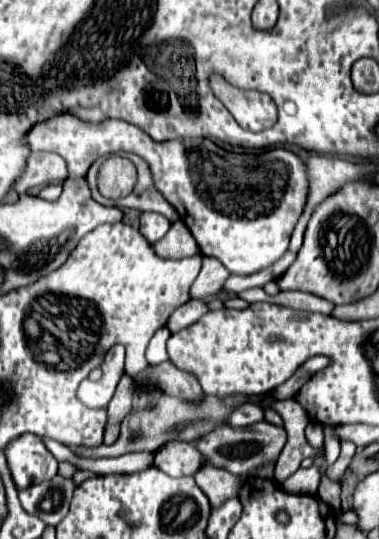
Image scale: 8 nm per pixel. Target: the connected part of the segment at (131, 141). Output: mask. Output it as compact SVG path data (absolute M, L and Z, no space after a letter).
M55 115L37 127L29 129L29 149L31 151L53 151L61 155L67 161L69 177L81 177L87 173L91 163L103 155L127 151L143 157L153 173L157 189L165 195L165 199L177 209L181 221L187 225L191 235L195 237L197 245L201 247L203 255L219 259L231 273L235 275L251 275L255 271L261 271L269 267L275 259L279 259L287 247L289 247L289 237L297 225L297 219L301 217L305 203L307 203L307 191L309 191L309 181L307 181L307 165L305 161L283 147L275 149L265 149L255 153L233 153L217 147L211 139L175 139L175 141L153 141L145 131L139 127L119 121L119 119L107 119L101 123L87 123L83 119L75 119L75 115Z

